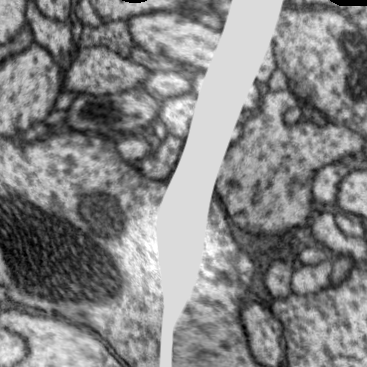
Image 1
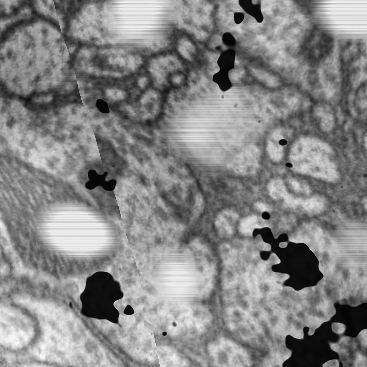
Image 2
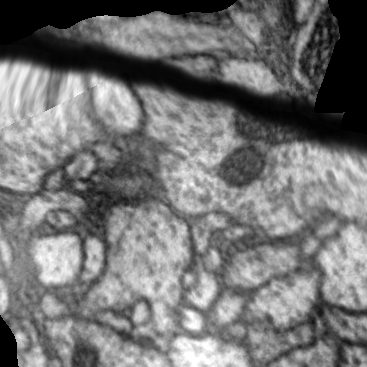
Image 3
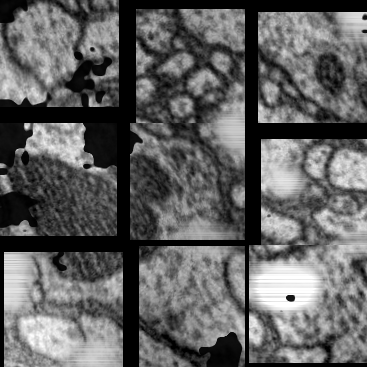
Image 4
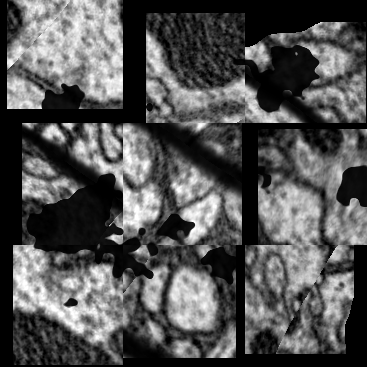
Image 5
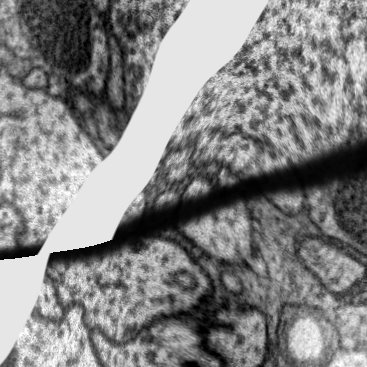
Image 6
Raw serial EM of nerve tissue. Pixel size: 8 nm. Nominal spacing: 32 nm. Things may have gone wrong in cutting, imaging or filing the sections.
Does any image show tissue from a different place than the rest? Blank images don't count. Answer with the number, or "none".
6

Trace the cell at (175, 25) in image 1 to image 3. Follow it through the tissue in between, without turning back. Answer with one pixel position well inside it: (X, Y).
(206, 360)

